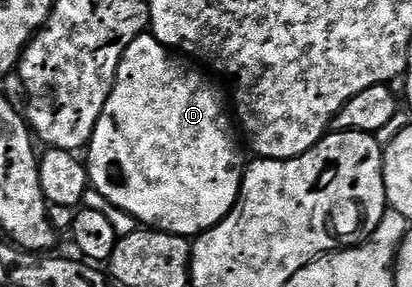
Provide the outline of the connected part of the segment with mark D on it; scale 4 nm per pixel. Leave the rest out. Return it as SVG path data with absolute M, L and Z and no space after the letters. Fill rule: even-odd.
M153 34L136 36L120 60L108 104L100 112L84 161L91 187L116 209L130 213L143 227L193 239L220 224L232 207L238 205L244 161L238 147L240 134L228 109L227 95L218 91L213 77L205 78L189 64L185 57L160 44Z

